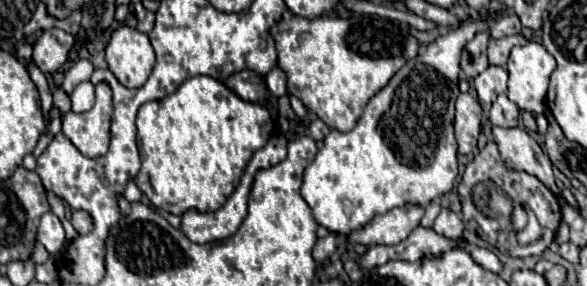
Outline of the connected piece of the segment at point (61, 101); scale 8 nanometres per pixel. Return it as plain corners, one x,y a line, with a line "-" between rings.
57,88
57,90
53,92
53,102
55,102
57,110
61,112
61,116
63,116
63,114
67,114
67,112
71,110
71,98
69,98
69,96
67,96
67,92
63,92
61,88

